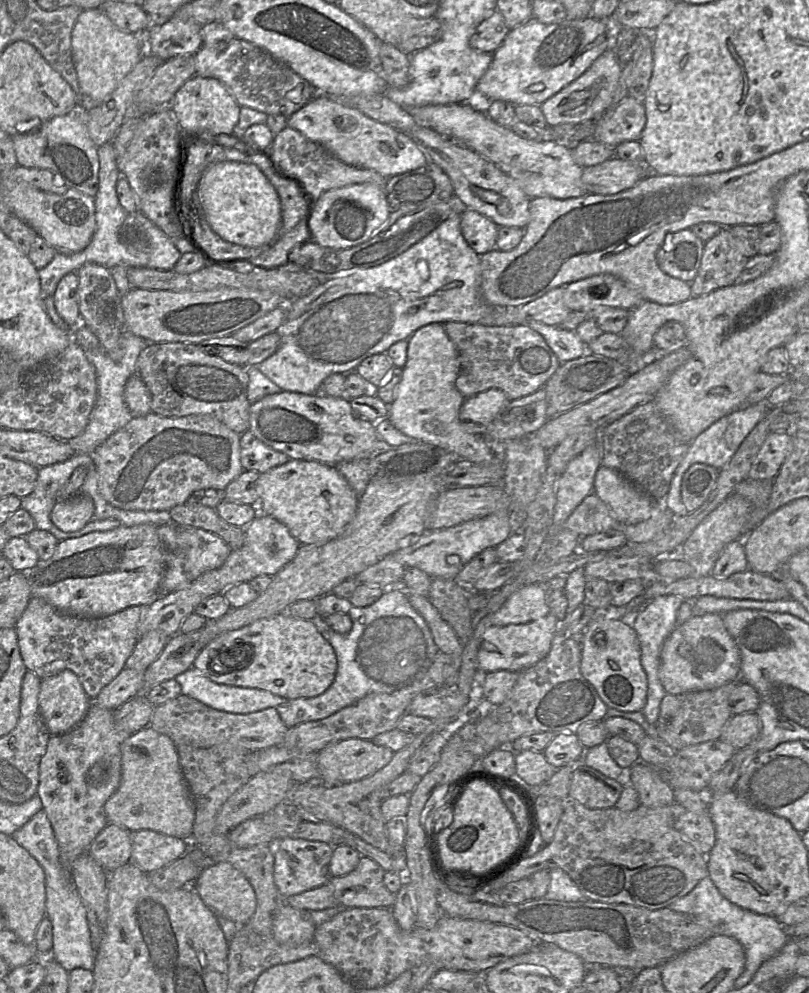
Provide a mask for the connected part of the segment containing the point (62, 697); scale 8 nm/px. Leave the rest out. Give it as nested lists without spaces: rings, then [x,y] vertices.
[[[70,670],[41,679],[38,701],[50,735],[60,735],[77,726],[92,703]]]

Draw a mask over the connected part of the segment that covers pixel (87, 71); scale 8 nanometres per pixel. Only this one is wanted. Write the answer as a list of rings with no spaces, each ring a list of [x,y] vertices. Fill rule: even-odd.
[[[101,8],[83,10],[71,35],[72,59],[80,91],[95,103],[104,101],[146,53],[145,38],[126,33],[114,25]]]

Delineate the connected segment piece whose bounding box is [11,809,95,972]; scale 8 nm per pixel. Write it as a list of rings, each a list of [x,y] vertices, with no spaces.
[[[42,809],[37,812],[11,836],[37,860],[44,871],[46,917],[53,926],[53,946],[51,954],[47,957],[51,956],[67,972],[75,968],[92,971],[95,952],[91,944],[86,910],[72,880],[70,869],[61,860],[59,847],[45,811]]]

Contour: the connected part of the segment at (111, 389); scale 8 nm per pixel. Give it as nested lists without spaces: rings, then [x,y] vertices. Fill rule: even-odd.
[[[126,330],[120,339],[124,356],[119,362],[114,362],[103,349],[85,350],[86,357],[94,366],[97,374],[97,400],[83,433],[67,440],[75,454],[91,454],[109,436],[122,428],[126,412],[129,411],[124,401],[124,387],[128,378],[137,372],[138,357],[149,346],[149,343],[154,342],[147,341]]]

